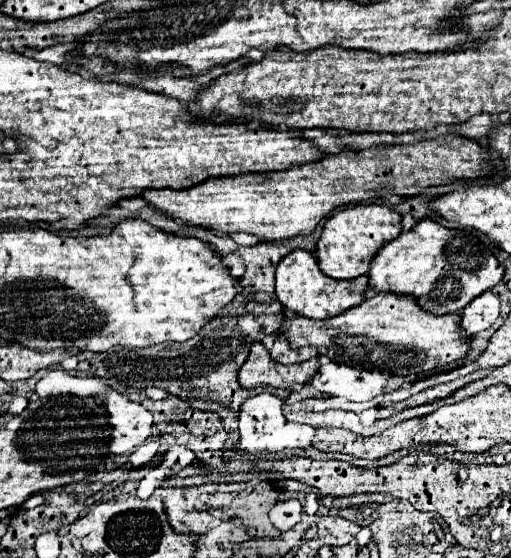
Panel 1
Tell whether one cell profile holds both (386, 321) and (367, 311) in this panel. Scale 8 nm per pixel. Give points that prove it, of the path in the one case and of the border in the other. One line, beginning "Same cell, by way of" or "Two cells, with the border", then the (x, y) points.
Same cell, by way of (378, 316)

